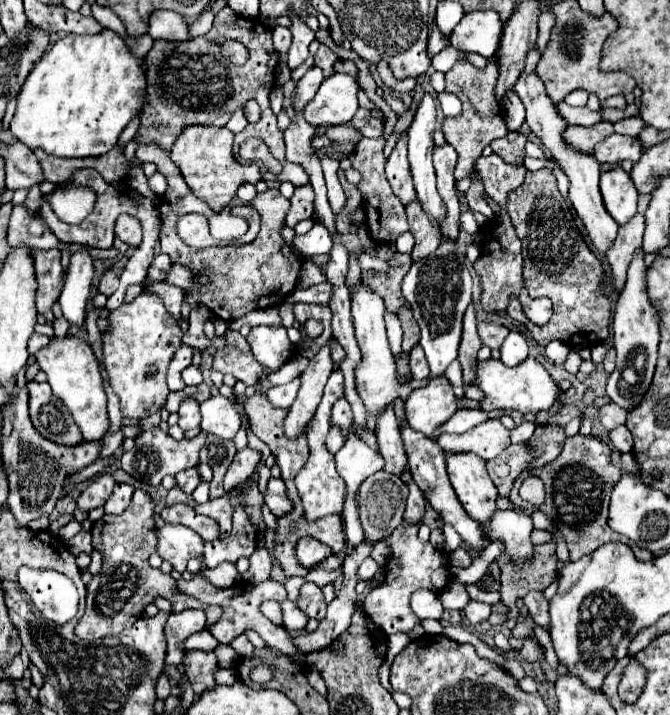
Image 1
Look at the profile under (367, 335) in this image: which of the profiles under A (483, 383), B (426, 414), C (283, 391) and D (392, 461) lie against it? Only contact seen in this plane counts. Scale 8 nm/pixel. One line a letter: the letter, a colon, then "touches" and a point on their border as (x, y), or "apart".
A: apart
B: touches (419, 388)
C: apart
D: touches (377, 413)

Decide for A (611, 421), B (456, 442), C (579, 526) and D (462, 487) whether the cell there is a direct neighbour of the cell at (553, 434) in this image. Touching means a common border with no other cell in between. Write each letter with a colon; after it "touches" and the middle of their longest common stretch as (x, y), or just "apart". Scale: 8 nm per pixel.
A: apart
B: touches (498, 454)
C: touches (552, 460)
D: touches (491, 479)

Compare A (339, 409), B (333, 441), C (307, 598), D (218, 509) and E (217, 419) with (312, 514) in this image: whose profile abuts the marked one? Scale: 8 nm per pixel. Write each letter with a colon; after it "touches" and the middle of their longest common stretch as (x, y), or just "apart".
A: touches (332, 408)
B: touches (325, 442)
C: apart
D: apart
E: apart

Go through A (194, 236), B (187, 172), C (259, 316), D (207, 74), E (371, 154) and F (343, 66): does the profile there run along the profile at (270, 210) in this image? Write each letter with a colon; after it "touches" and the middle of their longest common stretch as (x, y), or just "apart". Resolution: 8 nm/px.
A: touches (182, 237)
B: touches (187, 183)
C: touches (253, 310)
D: touches (156, 142)
E: apart
F: apart

